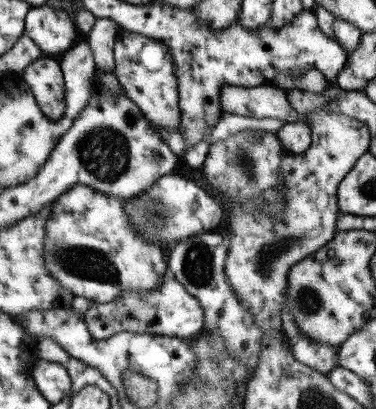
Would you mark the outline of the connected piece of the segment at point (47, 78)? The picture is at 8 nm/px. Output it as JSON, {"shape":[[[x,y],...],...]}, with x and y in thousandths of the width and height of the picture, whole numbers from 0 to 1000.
{"shape":[[[106,139],[72,161],[56,186],[112,274],[141,296],[165,289],[176,230],[157,149]]]}

